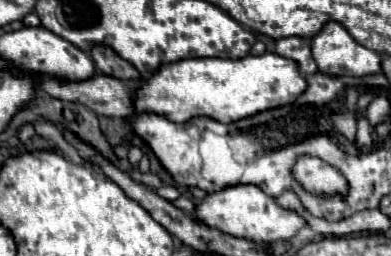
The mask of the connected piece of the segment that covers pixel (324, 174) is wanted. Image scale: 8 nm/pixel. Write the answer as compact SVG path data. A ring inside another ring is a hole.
M297 156L291 170L293 178L315 196L347 196L347 180L339 168L319 160L317 156Z

